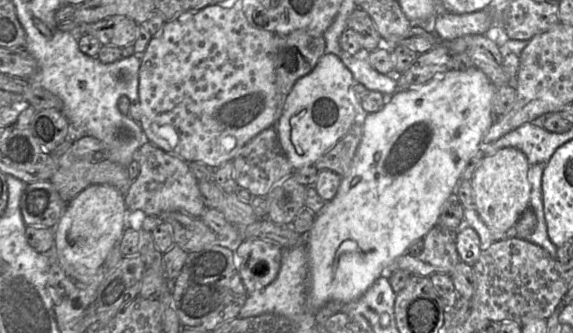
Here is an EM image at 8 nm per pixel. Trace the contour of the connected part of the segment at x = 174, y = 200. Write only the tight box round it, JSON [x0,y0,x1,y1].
[124,141,206,218]

